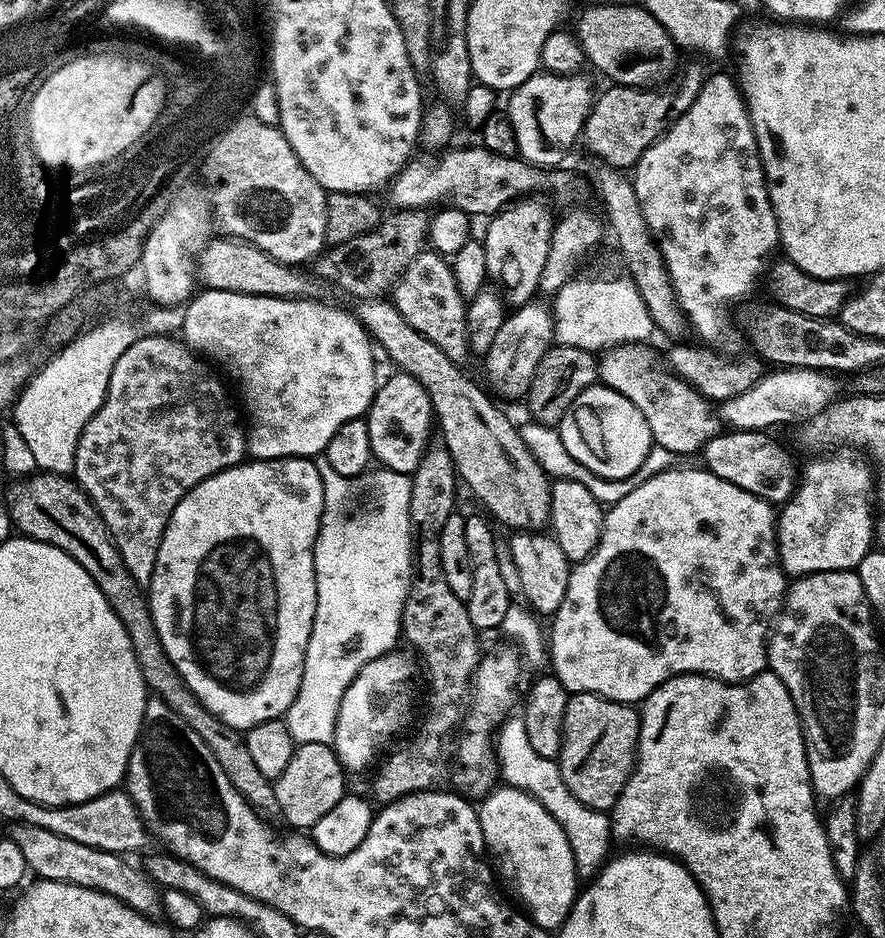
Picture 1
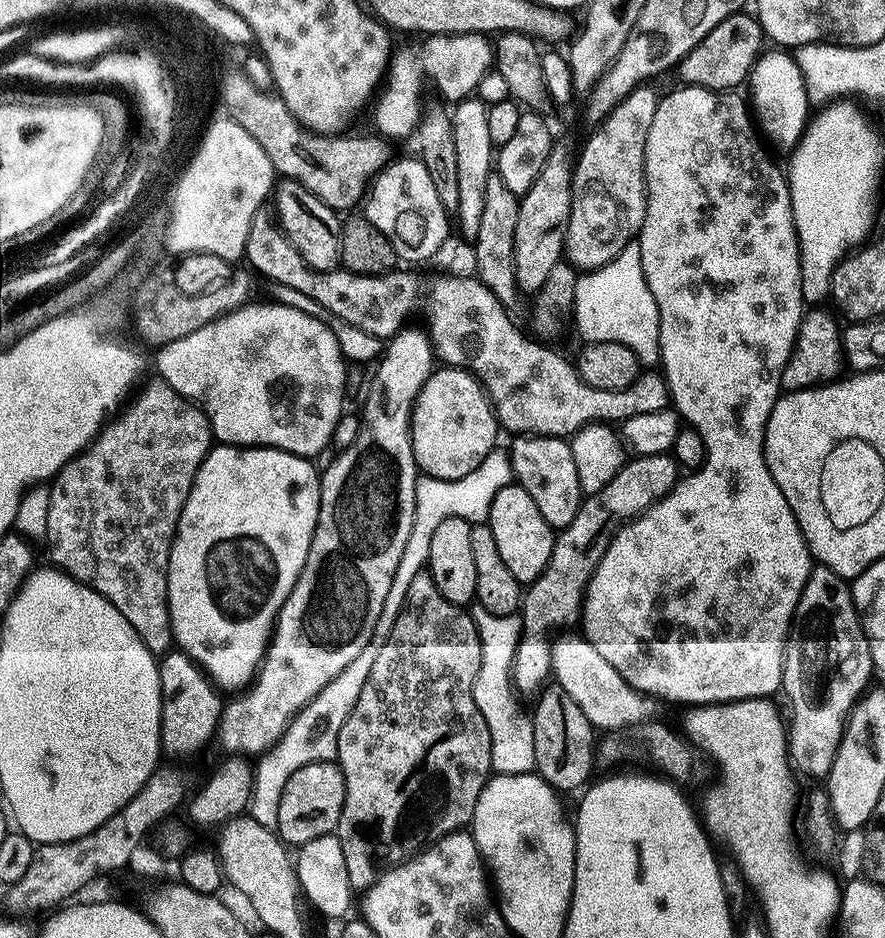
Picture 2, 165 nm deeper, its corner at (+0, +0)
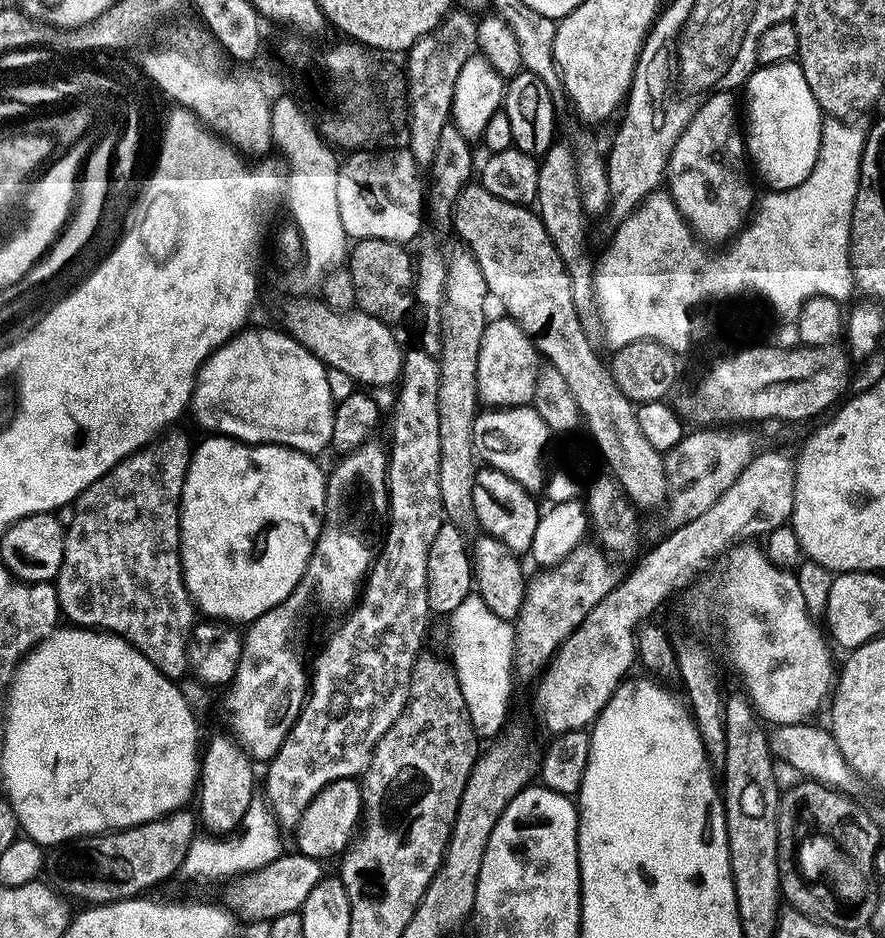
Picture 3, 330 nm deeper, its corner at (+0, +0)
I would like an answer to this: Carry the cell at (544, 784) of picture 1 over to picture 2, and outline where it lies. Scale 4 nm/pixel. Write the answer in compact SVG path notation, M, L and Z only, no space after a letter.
M480 610L475 613L474 628L482 642L482 666L474 686L474 698L492 735L492 771L502 776L535 773L534 746L531 739L520 737L520 708L516 705L518 692L514 687L514 665L522 639L521 617L492 616Z

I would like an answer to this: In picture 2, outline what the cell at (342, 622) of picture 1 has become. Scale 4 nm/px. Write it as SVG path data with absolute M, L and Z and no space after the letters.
M354 663L328 685L325 690L292 721L287 733L271 752L254 768L252 801L249 804L251 819L263 828L277 829L281 796L290 778L308 765L333 763L339 759L338 744L342 726L361 698L365 682L369 680L369 667Z

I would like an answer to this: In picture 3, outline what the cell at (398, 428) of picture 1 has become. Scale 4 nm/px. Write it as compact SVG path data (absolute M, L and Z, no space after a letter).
M493 319L484 331L484 341L478 362L480 399L485 405L497 408L526 408L535 402L535 390L541 379L542 352L537 341L515 320Z

